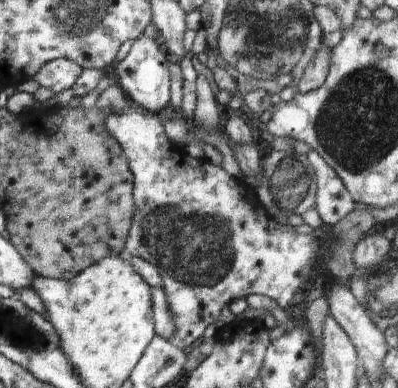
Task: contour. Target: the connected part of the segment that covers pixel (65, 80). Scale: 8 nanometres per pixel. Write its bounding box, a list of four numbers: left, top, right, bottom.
[33,57,81,93]

